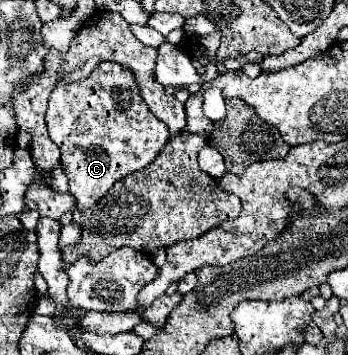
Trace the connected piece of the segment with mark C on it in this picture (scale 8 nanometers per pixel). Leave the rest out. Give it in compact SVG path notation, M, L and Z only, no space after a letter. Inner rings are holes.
M118 63L98 65L82 83L58 83L50 93L46 123L50 139L60 147L62 171L68 177L70 193L76 197L78 209L88 209L90 205L96 205L118 179L150 165L150 161L158 157L170 137L166 125L158 117L154 117L148 105L142 101L140 89L138 85L134 85L134 73Z

